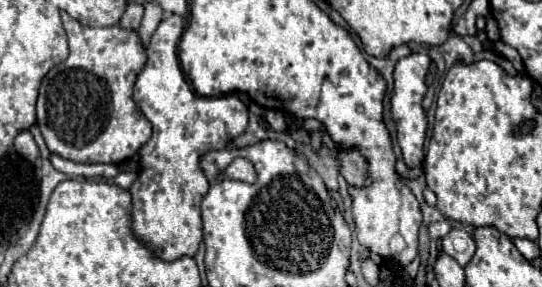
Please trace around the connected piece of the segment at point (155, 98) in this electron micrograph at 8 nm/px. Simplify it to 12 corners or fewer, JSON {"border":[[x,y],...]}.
{"border":[[161,20],[133,100],[153,126],[131,230],[161,260],[195,256],[199,162],[247,130],[233,94],[199,96]]}

